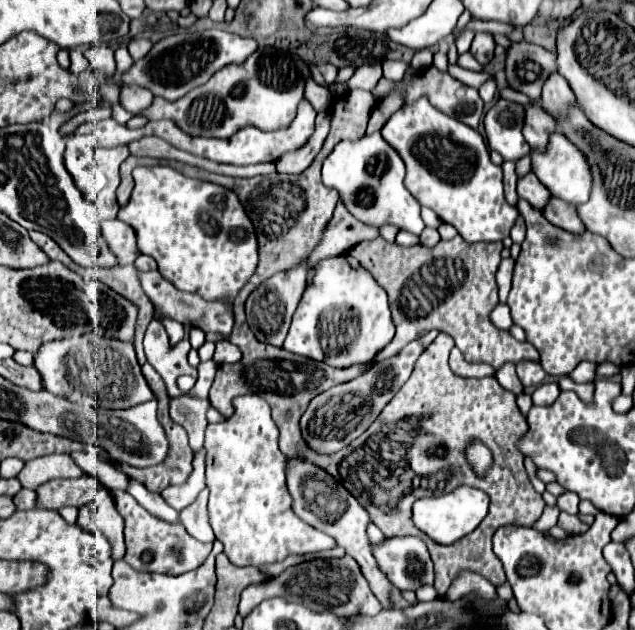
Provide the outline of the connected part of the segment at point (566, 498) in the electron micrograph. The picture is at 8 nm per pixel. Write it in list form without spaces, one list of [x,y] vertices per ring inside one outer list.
[[[563,490],[563,492],[557,496],[557,506],[559,506],[559,510],[563,510],[563,512],[567,512],[567,514],[577,514],[579,498],[577,498],[573,492]]]

